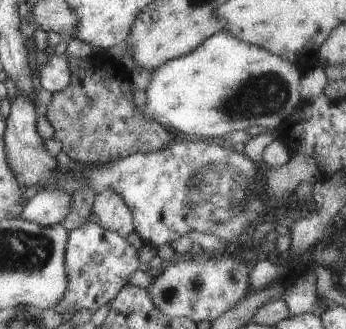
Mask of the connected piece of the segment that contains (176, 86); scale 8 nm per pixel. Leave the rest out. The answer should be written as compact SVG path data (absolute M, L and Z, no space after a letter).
M221 29L187 54L166 60L152 70L139 116L196 140L219 141L223 134L251 126L275 129L300 104L301 71L289 60Z

